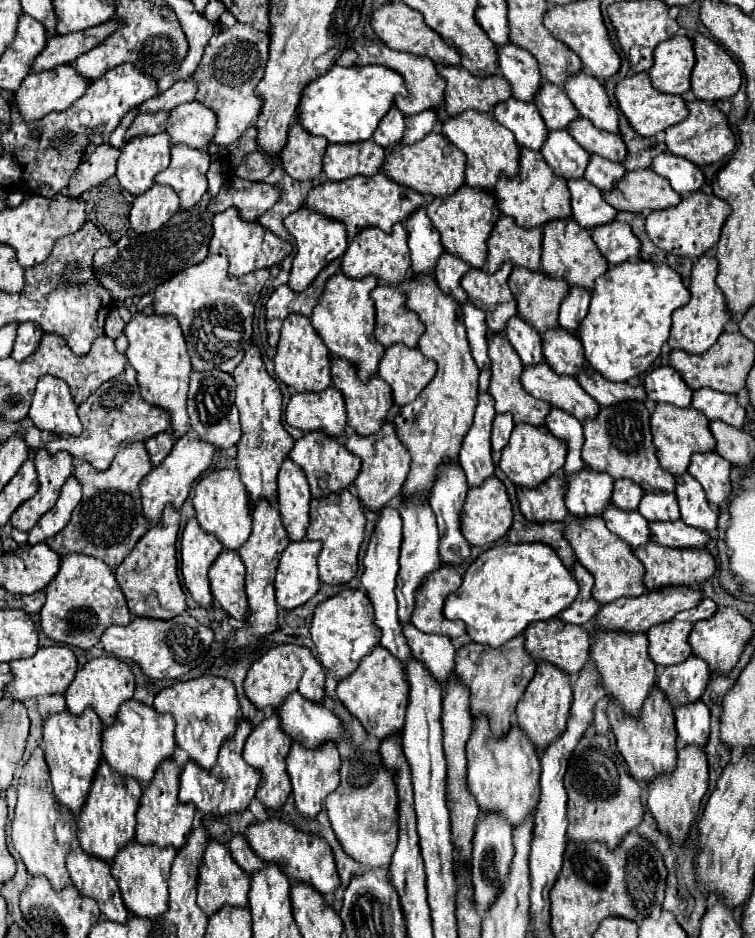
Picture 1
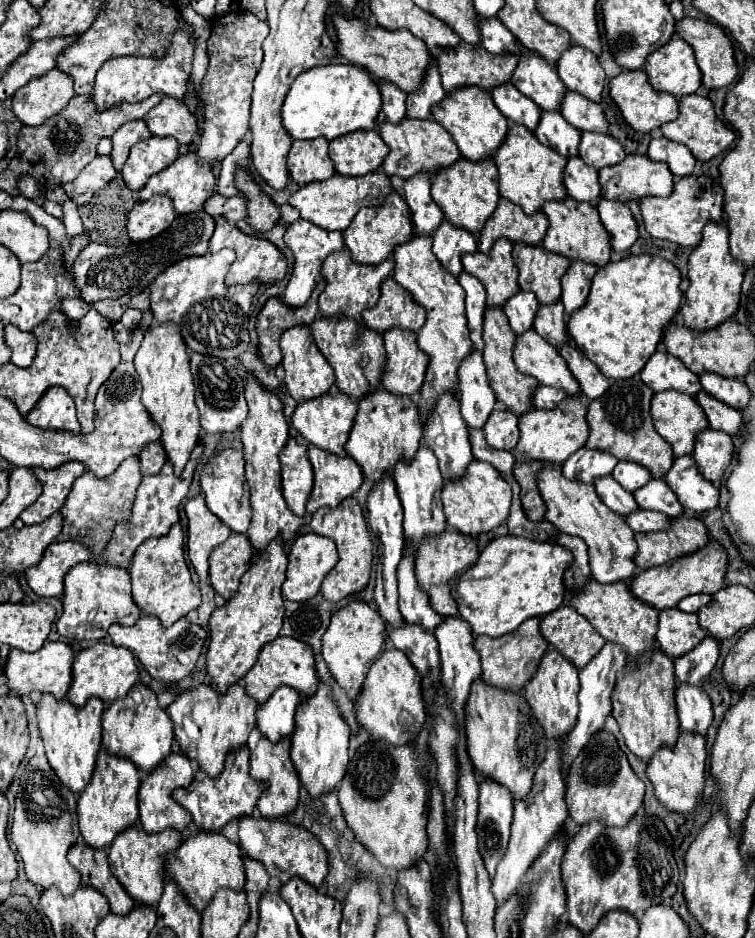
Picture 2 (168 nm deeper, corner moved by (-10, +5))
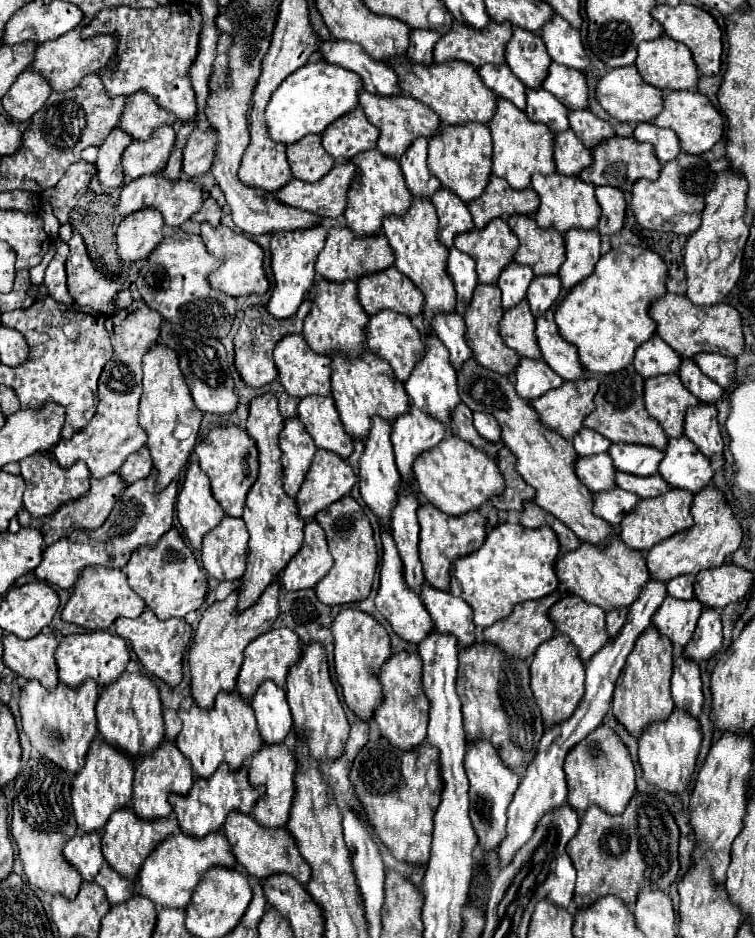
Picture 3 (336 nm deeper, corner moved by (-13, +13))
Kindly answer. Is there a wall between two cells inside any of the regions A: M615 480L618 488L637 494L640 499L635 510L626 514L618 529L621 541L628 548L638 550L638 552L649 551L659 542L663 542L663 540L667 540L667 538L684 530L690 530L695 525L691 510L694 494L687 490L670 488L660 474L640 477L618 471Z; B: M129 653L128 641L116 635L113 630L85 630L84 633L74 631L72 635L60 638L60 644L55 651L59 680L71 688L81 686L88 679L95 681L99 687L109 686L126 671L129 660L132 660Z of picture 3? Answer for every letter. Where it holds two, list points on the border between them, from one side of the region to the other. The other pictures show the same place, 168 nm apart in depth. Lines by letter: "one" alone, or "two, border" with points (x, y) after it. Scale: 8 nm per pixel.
A: two, border (670, 488), (655, 497), (640, 499)
B: one

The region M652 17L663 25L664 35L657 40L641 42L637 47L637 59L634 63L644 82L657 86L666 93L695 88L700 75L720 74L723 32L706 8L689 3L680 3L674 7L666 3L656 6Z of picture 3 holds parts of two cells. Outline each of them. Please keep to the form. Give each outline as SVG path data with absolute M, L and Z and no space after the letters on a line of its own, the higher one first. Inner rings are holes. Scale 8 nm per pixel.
M666 3L656 6L652 11L652 17L663 25L664 35L688 46L700 75L716 76L716 74L720 74L724 46L723 32L706 8L689 3L680 3L674 7Z
M666 35L660 36L657 40L641 42L637 47L637 59L634 63L644 82L657 86L660 90L664 90L664 93L691 90L699 82L700 71L695 65L691 50L682 42L673 40Z

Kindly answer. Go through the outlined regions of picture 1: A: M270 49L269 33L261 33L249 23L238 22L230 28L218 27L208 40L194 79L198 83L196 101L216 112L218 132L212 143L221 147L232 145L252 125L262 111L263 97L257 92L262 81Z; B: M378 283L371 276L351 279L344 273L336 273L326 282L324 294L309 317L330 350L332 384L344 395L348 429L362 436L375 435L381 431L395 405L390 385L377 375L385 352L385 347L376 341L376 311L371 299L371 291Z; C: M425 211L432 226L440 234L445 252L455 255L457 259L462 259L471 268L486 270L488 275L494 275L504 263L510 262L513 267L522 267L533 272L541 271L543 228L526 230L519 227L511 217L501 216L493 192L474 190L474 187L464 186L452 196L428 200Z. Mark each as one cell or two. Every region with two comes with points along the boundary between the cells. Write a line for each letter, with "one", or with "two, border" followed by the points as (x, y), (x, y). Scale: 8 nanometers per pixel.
A: one
B: two, border (331, 355), (335, 354), (338, 357), (345, 358), (364, 381), (368, 381), (376, 373)
C: two, border (501, 216), (495, 222), (489, 236), (488, 258), (485, 262), (485, 269)

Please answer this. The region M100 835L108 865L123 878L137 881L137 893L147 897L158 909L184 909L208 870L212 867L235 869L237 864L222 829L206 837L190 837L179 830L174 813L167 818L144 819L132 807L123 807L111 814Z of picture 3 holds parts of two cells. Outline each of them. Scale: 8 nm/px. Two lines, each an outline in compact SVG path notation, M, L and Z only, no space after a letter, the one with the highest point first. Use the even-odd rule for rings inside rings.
M123 807L111 814L111 818L108 818L106 826L100 833L103 857L120 876L137 881L144 859L147 859L152 850L155 850L163 842L163 839L172 836L173 833L178 833L178 831L179 823L176 821L174 813L167 818L144 819L139 818L132 807Z
M222 829L206 834L206 837L190 837L183 831L173 833L152 850L140 866L137 876L137 893L158 909L184 909L192 900L196 885L212 867L235 869L236 859L232 855Z

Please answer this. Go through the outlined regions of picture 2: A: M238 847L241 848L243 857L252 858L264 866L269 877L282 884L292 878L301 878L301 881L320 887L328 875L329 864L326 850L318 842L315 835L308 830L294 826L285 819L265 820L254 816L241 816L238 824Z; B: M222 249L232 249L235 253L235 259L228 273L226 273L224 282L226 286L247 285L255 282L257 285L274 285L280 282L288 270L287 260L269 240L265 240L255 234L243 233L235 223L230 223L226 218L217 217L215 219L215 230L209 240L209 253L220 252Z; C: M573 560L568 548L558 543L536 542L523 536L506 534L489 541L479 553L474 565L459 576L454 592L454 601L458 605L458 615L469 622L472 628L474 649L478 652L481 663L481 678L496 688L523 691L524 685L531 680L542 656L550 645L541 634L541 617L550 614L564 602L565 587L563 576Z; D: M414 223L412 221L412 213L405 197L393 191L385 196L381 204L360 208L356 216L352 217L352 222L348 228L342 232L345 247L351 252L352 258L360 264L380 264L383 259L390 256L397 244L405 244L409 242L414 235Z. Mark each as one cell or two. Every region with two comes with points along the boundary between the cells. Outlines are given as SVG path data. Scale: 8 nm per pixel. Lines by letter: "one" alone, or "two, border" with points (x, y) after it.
A: one
B: one
C: two, border (540, 617), (537, 615), (528, 617), (519, 626), (497, 637), (485, 634), (475, 636)
D: one

